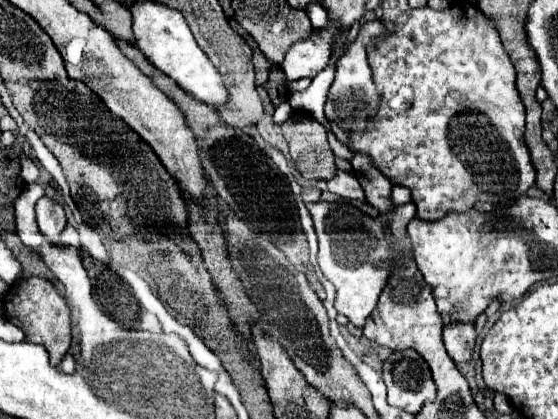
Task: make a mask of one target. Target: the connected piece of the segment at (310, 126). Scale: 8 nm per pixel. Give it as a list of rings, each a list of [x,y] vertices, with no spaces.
[[[294,112],[282,124],[294,168],[306,180],[330,180],[336,176],[336,156],[328,144],[328,130],[308,112]]]

